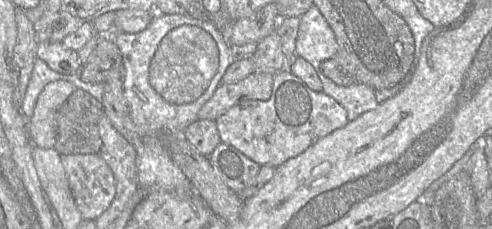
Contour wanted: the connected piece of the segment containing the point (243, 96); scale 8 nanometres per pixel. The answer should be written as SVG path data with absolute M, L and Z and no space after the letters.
M254 71L243 80L221 83L212 97L201 107L198 119L215 121L231 107L249 100L267 100L272 93L274 75Z

